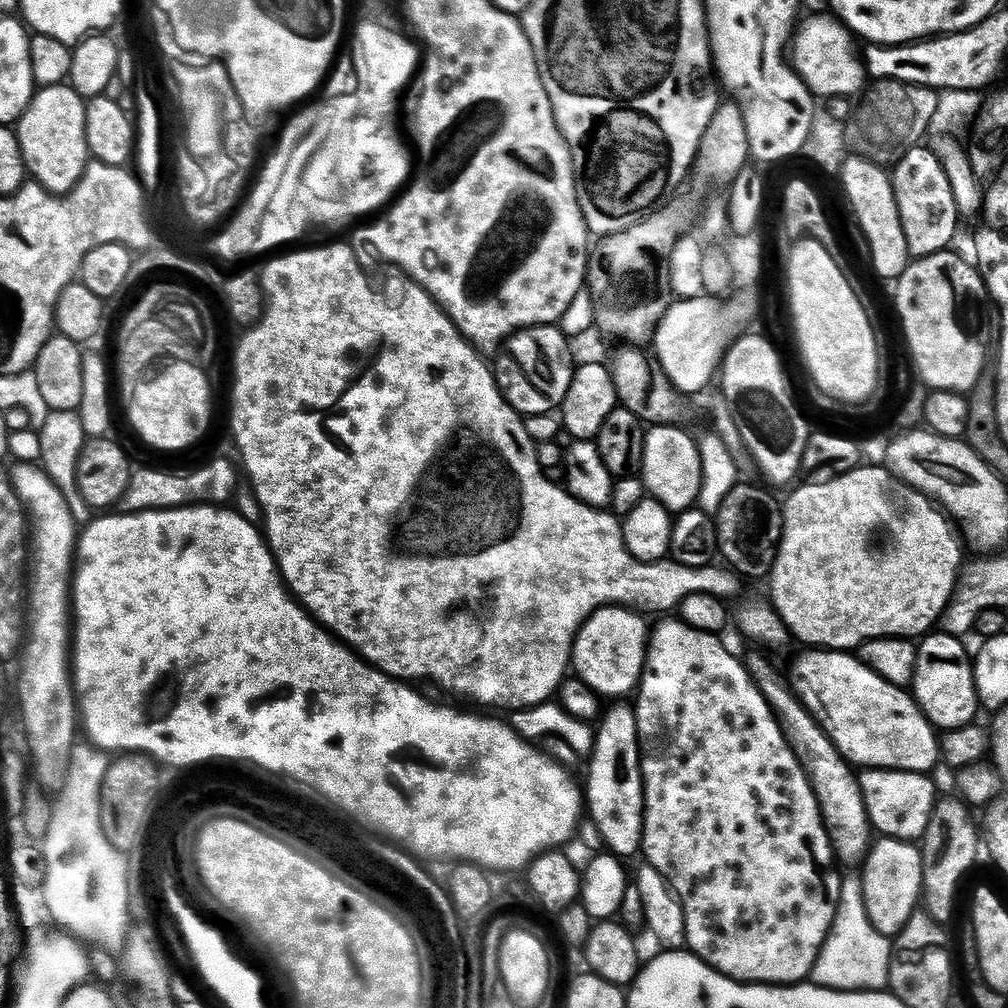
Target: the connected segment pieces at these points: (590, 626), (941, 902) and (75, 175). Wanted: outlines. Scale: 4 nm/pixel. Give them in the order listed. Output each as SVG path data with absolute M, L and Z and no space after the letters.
M628 606L599 608L581 627L572 645L574 672L596 694L603 696L628 696L639 689L648 657L650 624L639 611Z
M946 796L936 803L930 818L930 825L922 837L923 886L922 906L925 915L936 925L944 926L952 916L956 886L970 866L977 861L977 846L980 835L970 818L969 807L957 797Z
M63 83L39 89L15 125L16 137L20 139L31 179L56 198L63 198L75 192L76 183L89 166L87 109L85 97L77 94L67 83Z

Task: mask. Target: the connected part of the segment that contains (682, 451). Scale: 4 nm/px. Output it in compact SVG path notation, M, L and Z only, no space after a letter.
M656 426L651 429L645 435L644 438L644 466L642 469L642 479L644 482L644 487L646 489L647 495L651 497L651 499L656 500L659 504L662 506L666 506L668 508L668 511L673 514L679 514L682 512L689 511L699 501L700 499L700 491L702 490L702 484L703 484L703 466L702 466L702 458L700 457L700 445L697 443L697 441L693 438L688 432L683 432L683 427L680 426Z

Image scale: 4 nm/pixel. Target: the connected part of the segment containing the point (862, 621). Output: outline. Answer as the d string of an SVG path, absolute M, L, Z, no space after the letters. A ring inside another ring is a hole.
M861 466L825 484L801 483L799 487L800 489L782 504L784 537L780 543L780 552L806 554L806 544L810 544L808 552L812 554L812 562L776 562L772 567L772 574L808 572L808 566L802 564L816 564L812 570L822 572L818 584L824 584L824 588L800 590L804 578L770 578L771 607L783 620L791 635L797 641L800 639L802 643L808 644L804 646L811 646L816 650L856 650L866 641L877 640L883 636L920 638L931 633L943 621L944 613L948 611L957 595L958 585L962 580L960 567L964 564L964 548L960 545L960 536L952 529L953 521L941 511L937 502L893 476L884 466ZM878 522L892 524L888 526L888 530L896 536L896 540L890 542L894 542L896 546L878 556L864 556L864 534L870 526Z

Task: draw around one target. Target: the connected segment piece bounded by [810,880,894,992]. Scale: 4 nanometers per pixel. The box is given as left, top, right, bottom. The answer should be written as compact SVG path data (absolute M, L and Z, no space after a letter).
M843 880L840 891L840 908L828 932L826 942L821 946L816 964L812 968L811 983L819 988L833 988L836 992L878 992L888 988L890 962L894 948L884 948L886 937L871 924L866 912L860 912L860 902L864 899L864 881L856 884L856 880Z

